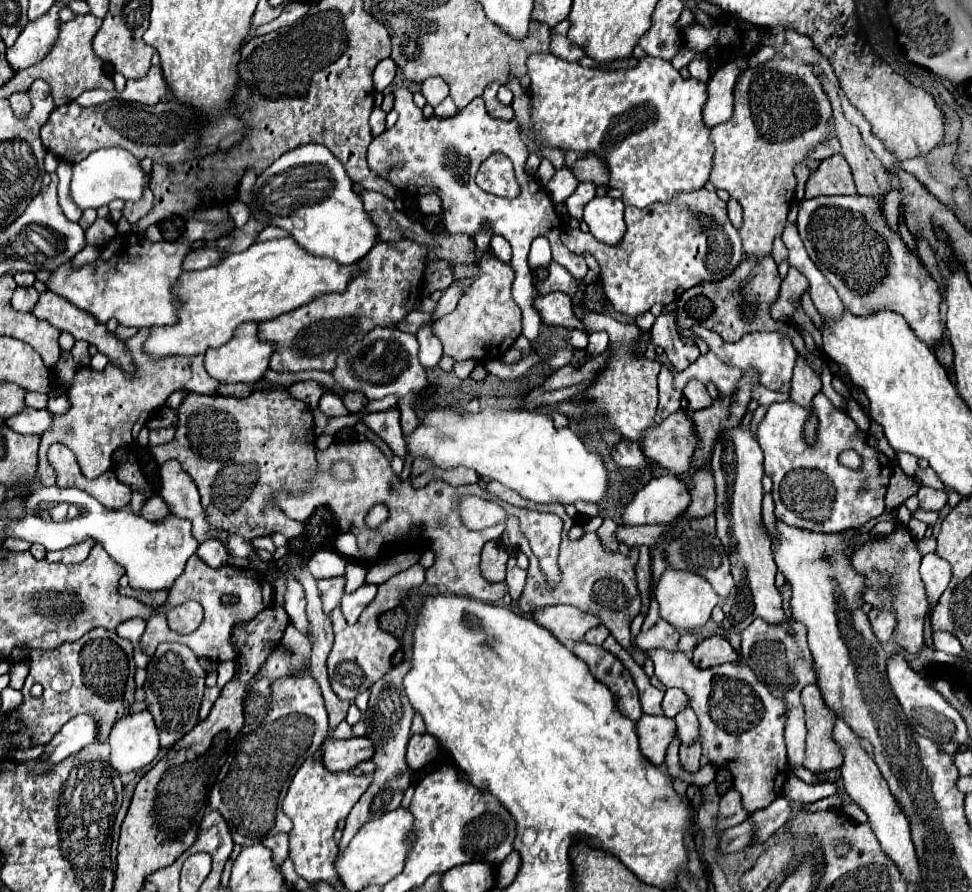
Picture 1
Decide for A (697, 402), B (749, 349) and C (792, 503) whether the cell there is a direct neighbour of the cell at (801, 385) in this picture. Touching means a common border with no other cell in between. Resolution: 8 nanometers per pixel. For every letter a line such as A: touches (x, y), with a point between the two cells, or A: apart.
A: apart
B: touches (791, 372)
C: touches (810, 401)

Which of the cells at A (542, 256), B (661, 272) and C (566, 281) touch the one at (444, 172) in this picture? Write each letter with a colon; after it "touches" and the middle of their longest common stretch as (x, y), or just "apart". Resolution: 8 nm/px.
A: touches (529, 250)
B: touches (567, 246)
C: touches (567, 271)

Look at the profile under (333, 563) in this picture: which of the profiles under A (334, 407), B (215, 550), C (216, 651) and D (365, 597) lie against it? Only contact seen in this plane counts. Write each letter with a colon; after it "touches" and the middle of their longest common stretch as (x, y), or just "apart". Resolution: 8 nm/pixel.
A: apart
B: apart
C: apart
D: apart

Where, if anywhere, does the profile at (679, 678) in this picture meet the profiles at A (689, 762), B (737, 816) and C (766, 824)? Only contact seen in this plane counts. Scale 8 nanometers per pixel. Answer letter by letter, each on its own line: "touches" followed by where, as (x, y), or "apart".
A: touches (701, 743)
B: touches (742, 800)
C: touches (767, 805)

